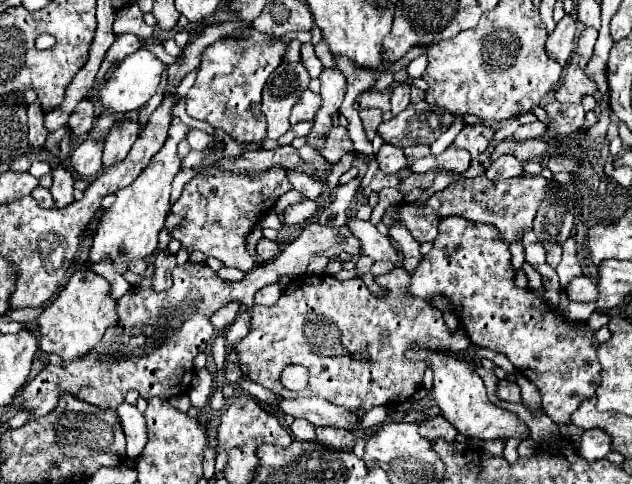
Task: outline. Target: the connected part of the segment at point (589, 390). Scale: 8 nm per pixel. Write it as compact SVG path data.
M442 217L440 233L434 239L432 251L420 261L416 271L410 275L408 293L424 301L432 301L436 297L448 299L454 307L454 315L458 317L472 345L506 355L510 363L540 389L546 415L556 425L572 425L572 413L580 407L584 399L594 397L600 385L602 367L596 355L598 347L594 345L596 331L592 331L586 323L560 317L560 311L554 311L554 307L544 297L538 297L532 289L516 287L516 271L512 267L510 257L512 255L508 249L508 241L500 237L500 231L494 225L474 223L464 217Z

